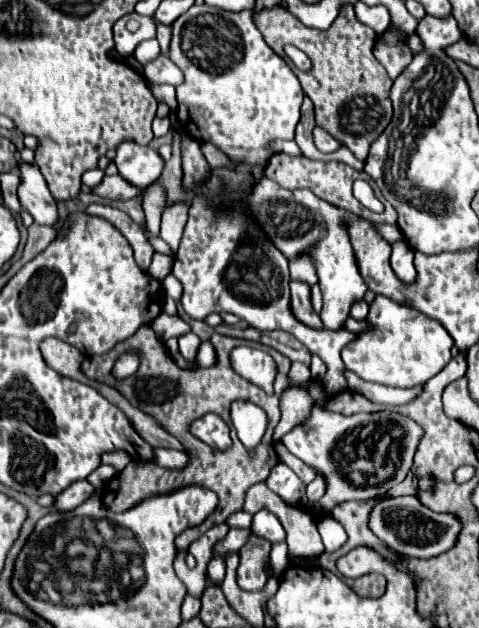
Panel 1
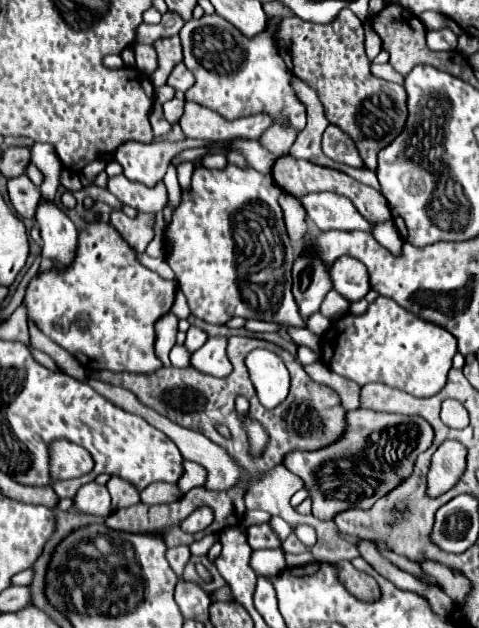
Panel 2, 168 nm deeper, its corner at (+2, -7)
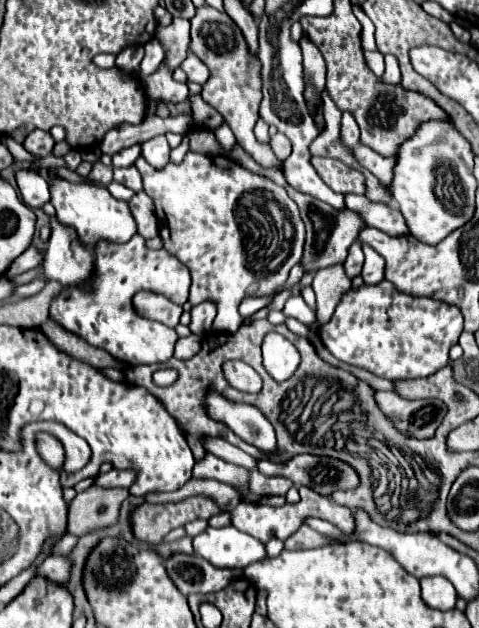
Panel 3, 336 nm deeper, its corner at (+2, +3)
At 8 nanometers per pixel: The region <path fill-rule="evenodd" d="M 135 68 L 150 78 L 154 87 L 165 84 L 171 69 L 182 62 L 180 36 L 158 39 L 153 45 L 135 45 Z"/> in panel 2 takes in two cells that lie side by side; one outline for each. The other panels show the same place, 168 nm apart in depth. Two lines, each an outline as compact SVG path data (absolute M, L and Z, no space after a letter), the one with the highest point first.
M174 35L168 38L158 39L154 43L157 52L157 69L149 76L154 87L162 87L165 84L171 69L182 62L182 47L180 36Z
M135 45L135 68L148 77L157 69L157 52L153 45Z

